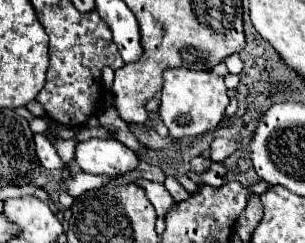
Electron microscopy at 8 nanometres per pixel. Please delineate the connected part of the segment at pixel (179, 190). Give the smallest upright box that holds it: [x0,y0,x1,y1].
[164,176,190,202]

